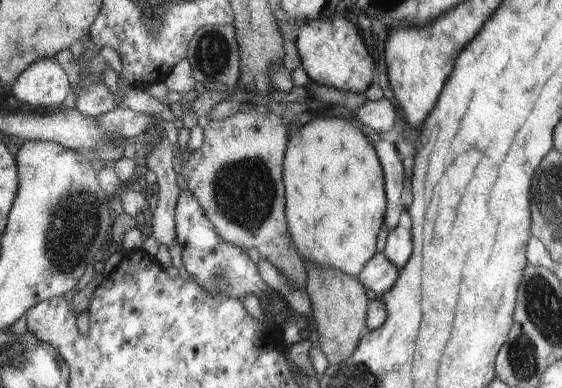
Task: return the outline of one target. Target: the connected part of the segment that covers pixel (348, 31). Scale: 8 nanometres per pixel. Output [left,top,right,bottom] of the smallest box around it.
[295,16,376,93]

